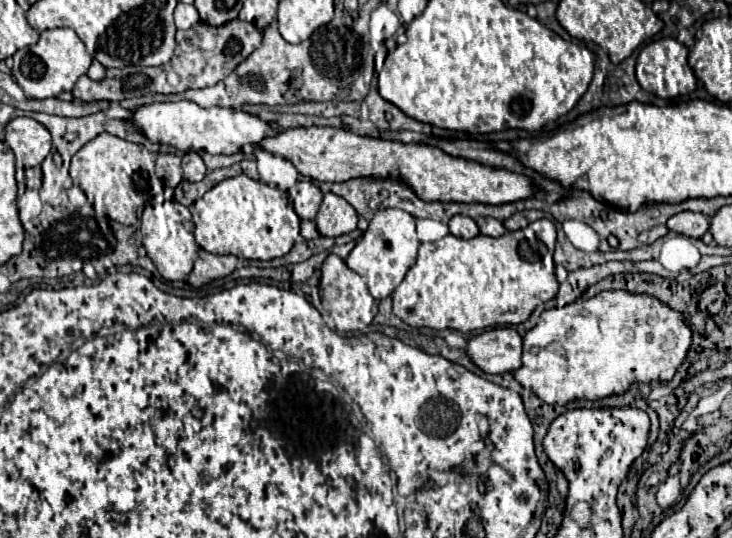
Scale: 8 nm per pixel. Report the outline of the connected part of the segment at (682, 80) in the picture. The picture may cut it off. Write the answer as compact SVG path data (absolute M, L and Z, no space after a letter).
M664 37L660 41L648 43L636 61L636 77L642 89L656 93L662 99L674 99L682 95L690 95L696 89L696 75L688 65L688 49L672 37Z

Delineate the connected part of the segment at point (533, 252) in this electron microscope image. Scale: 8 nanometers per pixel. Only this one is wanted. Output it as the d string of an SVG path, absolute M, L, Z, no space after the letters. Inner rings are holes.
M518 229L518 231L512 231L512 233L504 233L502 237L488 237L488 235L478 235L478 237L472 237L472 239L458 239L454 235L446 235L434 243L422 243L420 249L418 249L418 261L416 265L406 273L404 281L396 287L396 291L392 293L392 301L394 301L394 315L400 317L404 323L408 323L410 327L430 327L430 329L454 329L454 331L462 331L462 333L468 333L468 331L474 331L474 329L486 329L486 327L498 327L498 325L520 325L524 323L530 313L534 311L536 305L548 301L548 299L554 299L558 293L558 281L556 281L556 273L554 273L554 260L552 251L546 243L542 241L534 241L532 245L532 239L526 237L526 231L524 229ZM508 255L514 257L514 263L508 263Z

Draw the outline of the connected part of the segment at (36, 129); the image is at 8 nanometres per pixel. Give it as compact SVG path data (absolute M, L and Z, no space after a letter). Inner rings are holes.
M16 117L6 125L6 143L16 155L18 167L40 165L52 149L52 139L46 127L30 117Z

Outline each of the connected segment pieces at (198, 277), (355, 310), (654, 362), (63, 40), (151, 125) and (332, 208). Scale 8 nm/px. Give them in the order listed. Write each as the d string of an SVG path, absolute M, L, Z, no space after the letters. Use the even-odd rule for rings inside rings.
M200 249L194 269L188 277L188 283L192 287L202 287L214 279L222 279L236 269L236 263L238 263L238 257L234 255L214 255Z
M330 253L322 265L320 299L322 299L322 307L334 319L334 325L338 331L362 331L372 323L372 319L378 313L377 301L370 295L366 287L366 279L356 271L352 271L344 263L344 259L334 253Z
M604 291L586 301L574 301L566 307L542 311L538 323L522 337L522 367L512 375L542 401L566 405L572 399L604 399L612 393L624 393L632 383L668 381L686 359L692 331L682 323L682 315L658 303L650 295L632 295L628 291Z
M48 29L40 35L40 41L36 45L24 47L14 53L12 77L26 93L26 99L48 99L60 95L62 91L72 91L76 81L88 73L90 63L92 57L74 29Z
M192 101L152 103L146 107L138 107L134 109L134 117L130 121L136 123L142 133L154 143L168 143L182 151L208 151L212 155L234 155L240 153L244 145L258 145L262 139L274 137L278 133L278 127L246 111L226 107L204 109Z
M334 193L324 195L324 201L316 217L316 227L322 235L338 237L350 233L356 229L356 223L358 223L358 213L346 199Z

